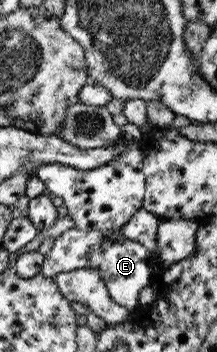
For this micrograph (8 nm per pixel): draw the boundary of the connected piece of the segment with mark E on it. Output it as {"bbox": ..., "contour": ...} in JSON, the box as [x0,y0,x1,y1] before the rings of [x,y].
{"bbox":[39,227,155,312],"contour":[[[72,227],[54,238],[51,249],[43,255],[39,273],[53,278],[57,273],[72,269],[97,269],[110,299],[128,312],[139,312],[141,308],[137,297],[141,289],[150,285],[151,276],[155,274],[152,263],[148,249],[122,237],[119,230],[81,230]]]}

